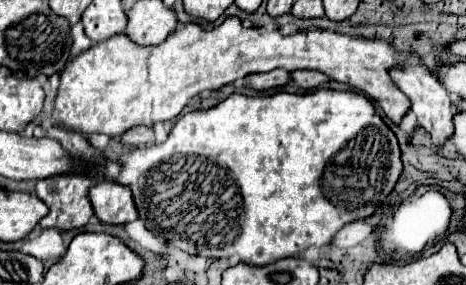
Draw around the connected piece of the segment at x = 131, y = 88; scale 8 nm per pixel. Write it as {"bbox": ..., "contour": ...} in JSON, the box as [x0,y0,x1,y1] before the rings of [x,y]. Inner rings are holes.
{"bbox":[53,16,409,136],"contour":[[[237,16],[225,18],[225,22],[215,28],[191,22],[157,46],[141,46],[121,32],[65,64],[53,118],[65,130],[121,136],[133,126],[151,128],[155,122],[173,120],[183,106],[203,90],[217,90],[253,72],[283,68],[287,72],[319,70],[337,82],[349,84],[377,100],[383,112],[399,124],[409,110],[409,98],[389,78],[393,64],[397,64],[395,50],[385,40],[355,38],[327,30],[307,30],[285,36],[279,28],[271,32],[261,32],[257,26],[247,28]],[[195,56],[205,56],[205,62]]]}

